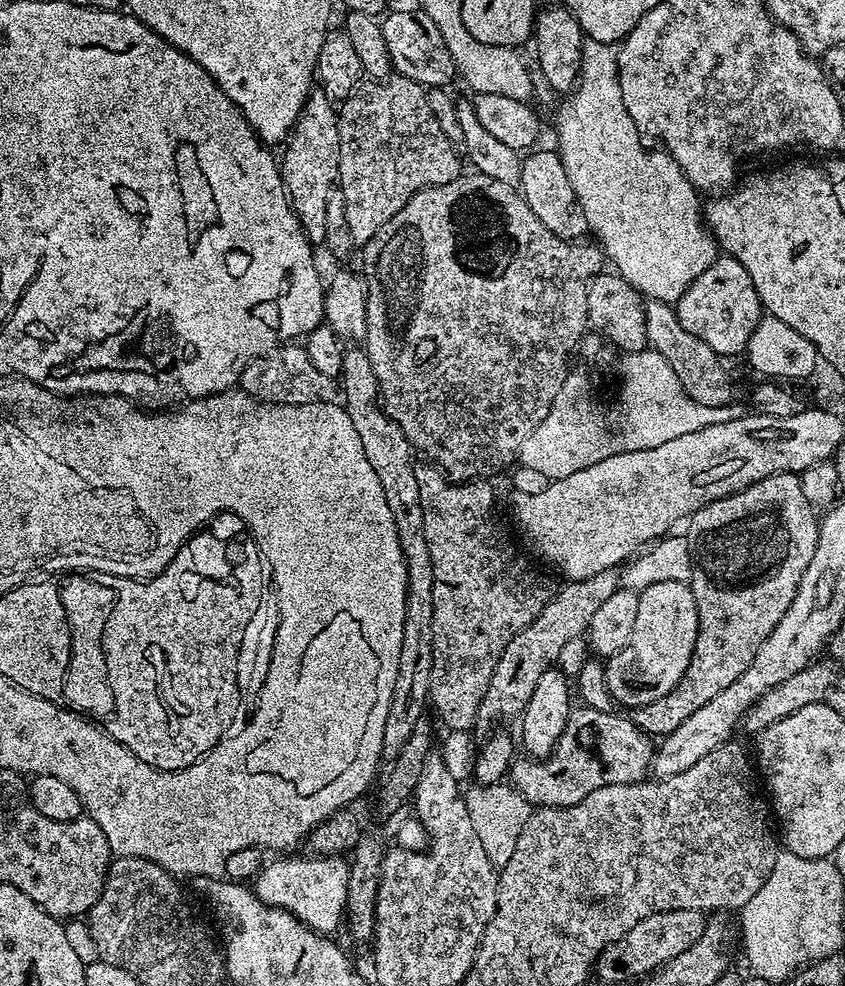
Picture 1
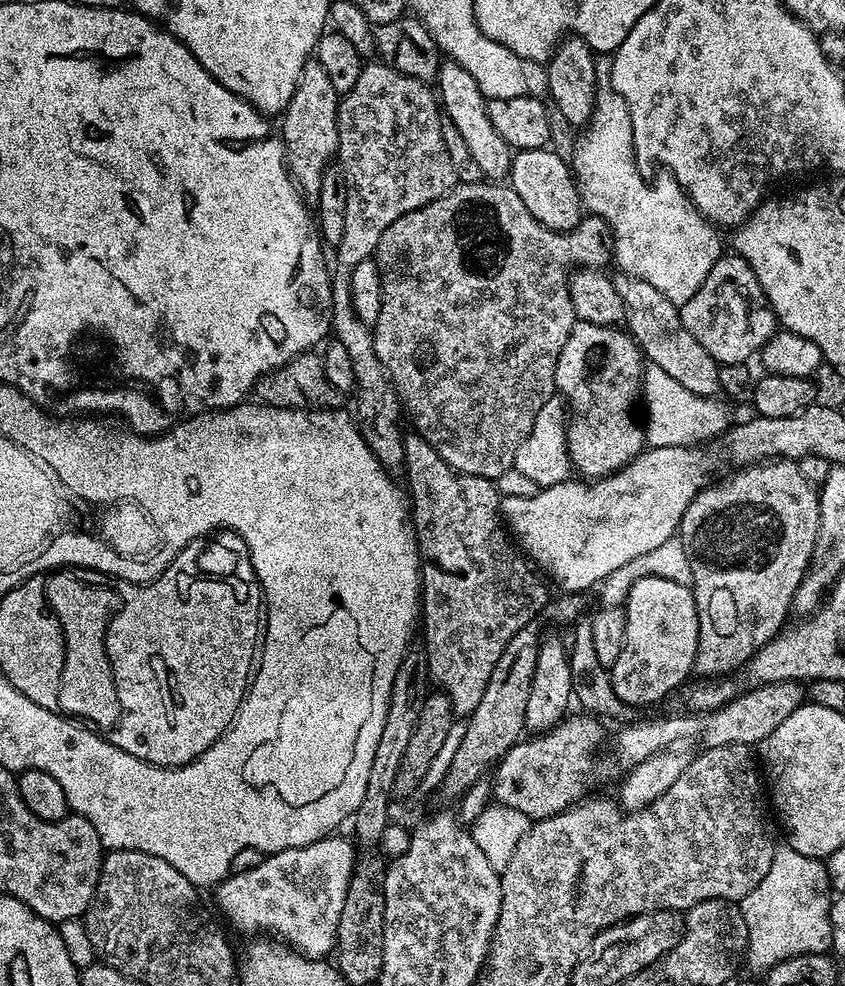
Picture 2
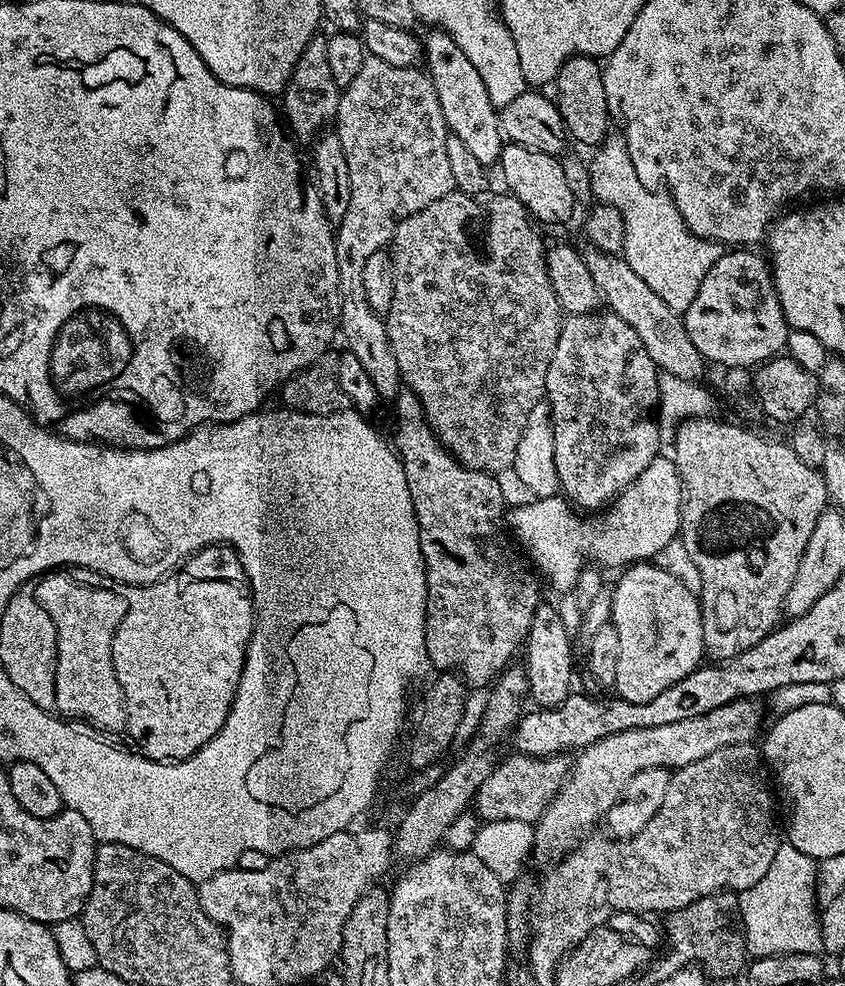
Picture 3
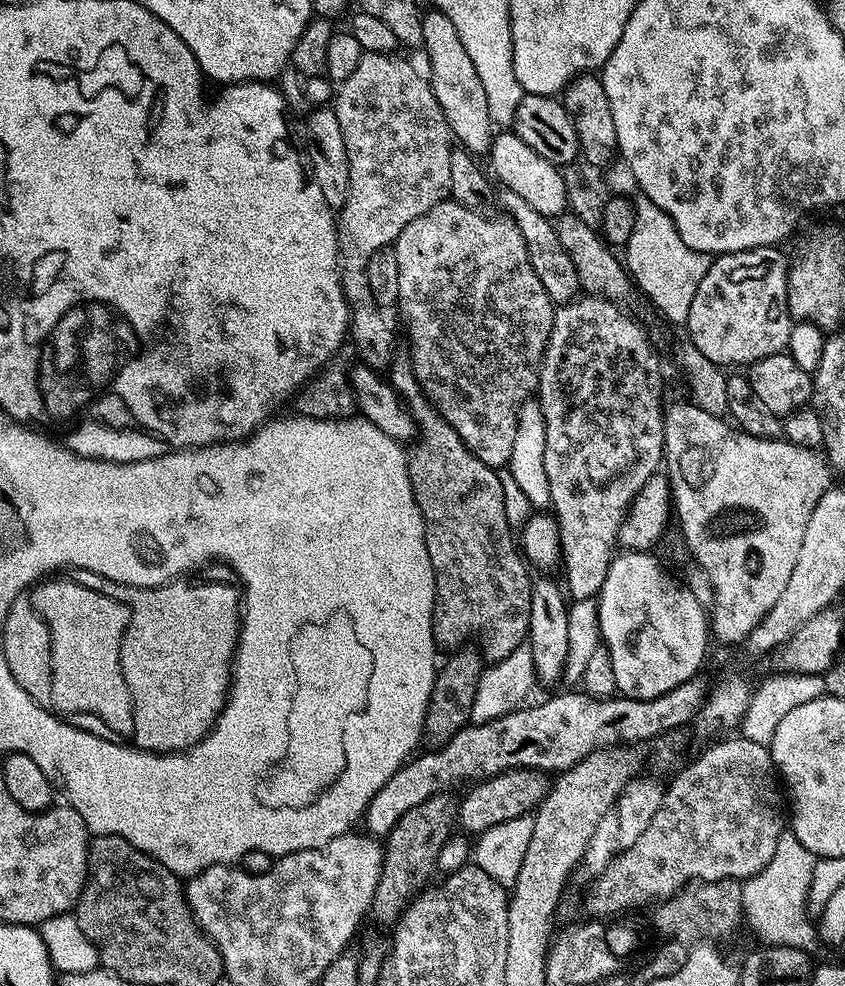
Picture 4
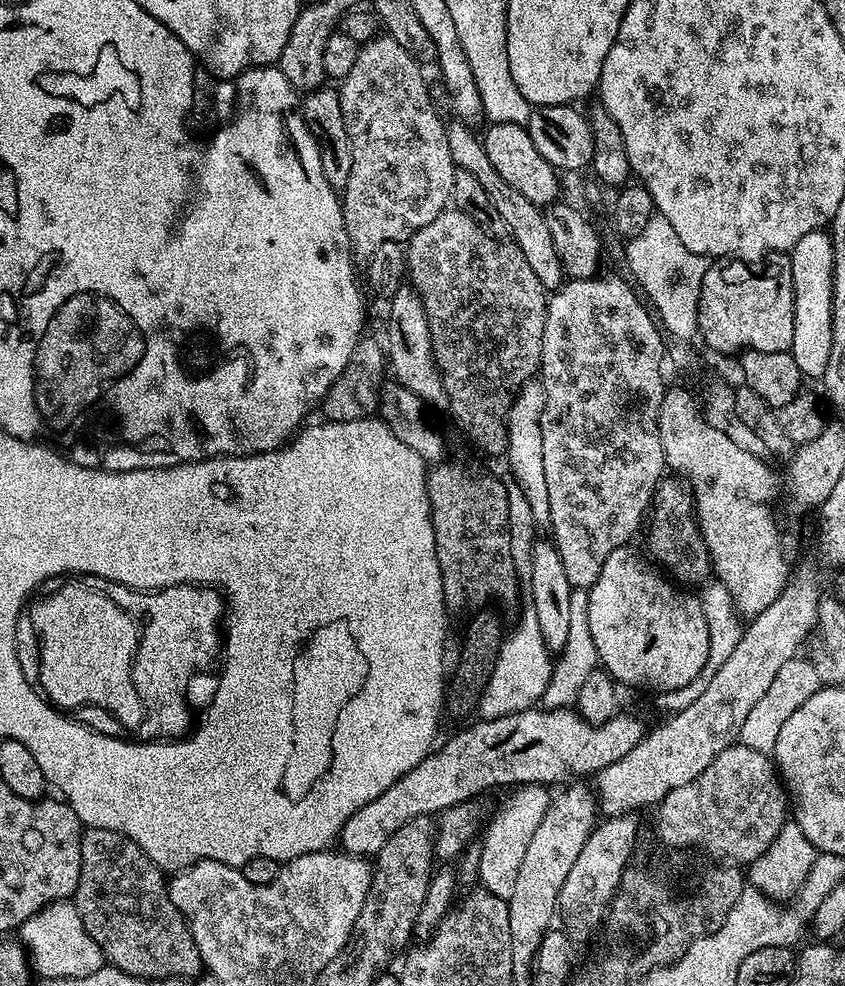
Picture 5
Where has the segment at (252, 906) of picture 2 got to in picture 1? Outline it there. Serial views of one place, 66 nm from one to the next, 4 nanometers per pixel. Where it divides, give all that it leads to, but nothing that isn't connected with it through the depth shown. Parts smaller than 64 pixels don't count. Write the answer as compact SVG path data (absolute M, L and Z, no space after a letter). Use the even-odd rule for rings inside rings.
M288 854L285 860L276 860L273 862L265 863L264 867L261 868L260 873L254 878L254 891L263 904L272 904L276 908L285 908L287 912L294 913L301 922L303 922L308 928L312 928L315 932L321 934L332 934L332 931L336 927L341 927L342 921L345 919L346 913L344 907L346 906L346 882L348 881L348 865L349 861L344 856L313 856L311 854L303 854L304 856L292 856L296 854Z

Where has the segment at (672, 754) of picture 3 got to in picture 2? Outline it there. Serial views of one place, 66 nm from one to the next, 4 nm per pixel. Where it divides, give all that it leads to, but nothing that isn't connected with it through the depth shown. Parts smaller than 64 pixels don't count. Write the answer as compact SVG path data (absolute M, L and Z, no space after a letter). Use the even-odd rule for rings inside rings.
M787 680L777 684L758 684L747 689L749 692L741 691L735 699L729 700L722 708L717 708L714 712L701 714L679 714L680 716L668 716L662 720L654 720L646 724L636 724L637 722L628 722L623 725L624 728L616 736L616 752L620 755L620 760L624 766L631 766L650 758L650 754L658 754L671 749L679 740L700 740L704 748L717 748L727 744L747 744L749 746L758 746L781 722L786 722L794 710L798 710L801 704L806 700L806 688L799 680Z

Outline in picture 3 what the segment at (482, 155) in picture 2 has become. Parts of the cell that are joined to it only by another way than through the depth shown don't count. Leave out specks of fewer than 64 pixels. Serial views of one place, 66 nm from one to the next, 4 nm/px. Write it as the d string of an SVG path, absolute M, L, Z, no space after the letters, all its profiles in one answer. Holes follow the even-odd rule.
M433 27L429 32L432 33L422 40L423 63L434 82L438 106L442 106L442 118L449 133L460 139L470 149L472 157L478 158L478 162L486 166L495 165L506 143L500 130L499 111L490 102L490 94L486 94L486 86L478 70L458 47L458 42L454 42L454 38L450 38L450 34L446 34L442 28Z

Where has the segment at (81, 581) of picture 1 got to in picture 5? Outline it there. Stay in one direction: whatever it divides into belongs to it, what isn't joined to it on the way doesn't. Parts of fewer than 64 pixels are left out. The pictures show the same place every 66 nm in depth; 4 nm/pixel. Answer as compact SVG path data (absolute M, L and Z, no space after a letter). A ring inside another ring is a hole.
M82 582L76 584L64 584L57 592L52 592L49 596L44 596L41 600L33 599L30 607L27 609L26 616L32 620L34 630L37 632L37 637L40 639L40 652L41 652L41 666L40 676L38 679L39 687L42 689L43 695L57 709L72 710L68 708L84 708L89 704L92 708L101 708L104 712L109 712L118 723L124 728L139 729L144 723L144 707L138 698L138 690L134 690L134 678L132 677L132 663L136 657L136 647L138 645L138 624L131 620L129 613L117 601L106 598L106 594L102 594L98 590L90 590Z

